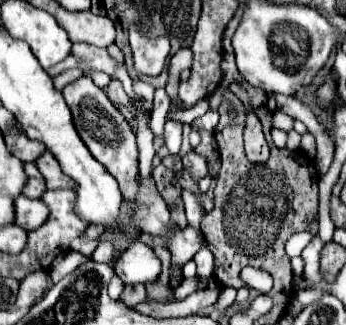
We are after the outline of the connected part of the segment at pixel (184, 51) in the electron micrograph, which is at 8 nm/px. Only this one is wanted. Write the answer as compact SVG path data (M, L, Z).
M181 48L169 62L169 80L167 80L167 86L165 86L165 92L171 96L171 108L169 112L175 110L175 98L177 98L177 88L179 88L179 74L185 70L185 68L191 68L193 64L193 52L189 48Z

